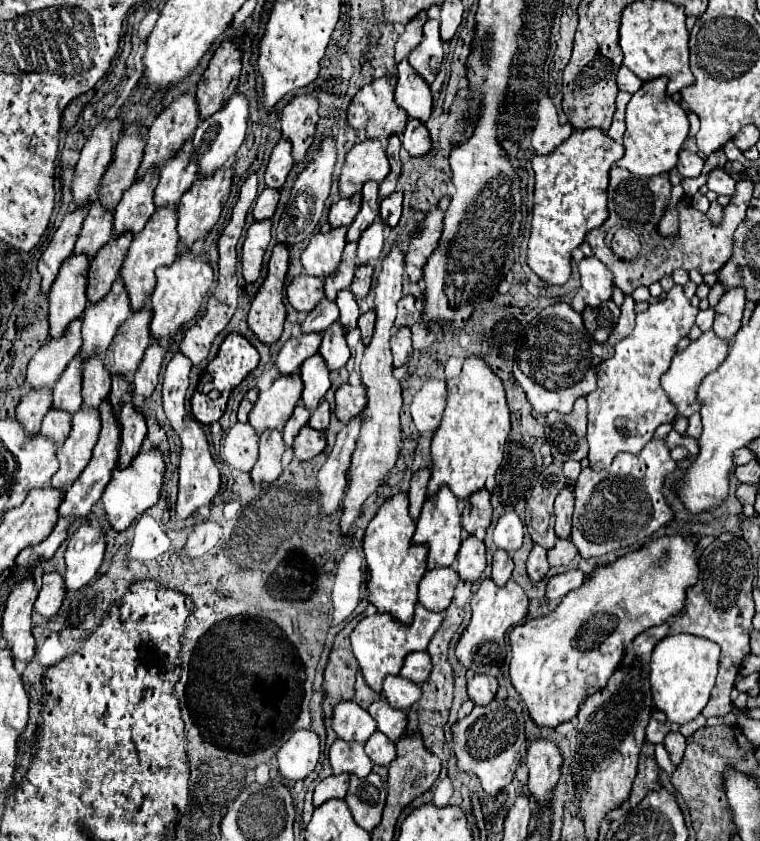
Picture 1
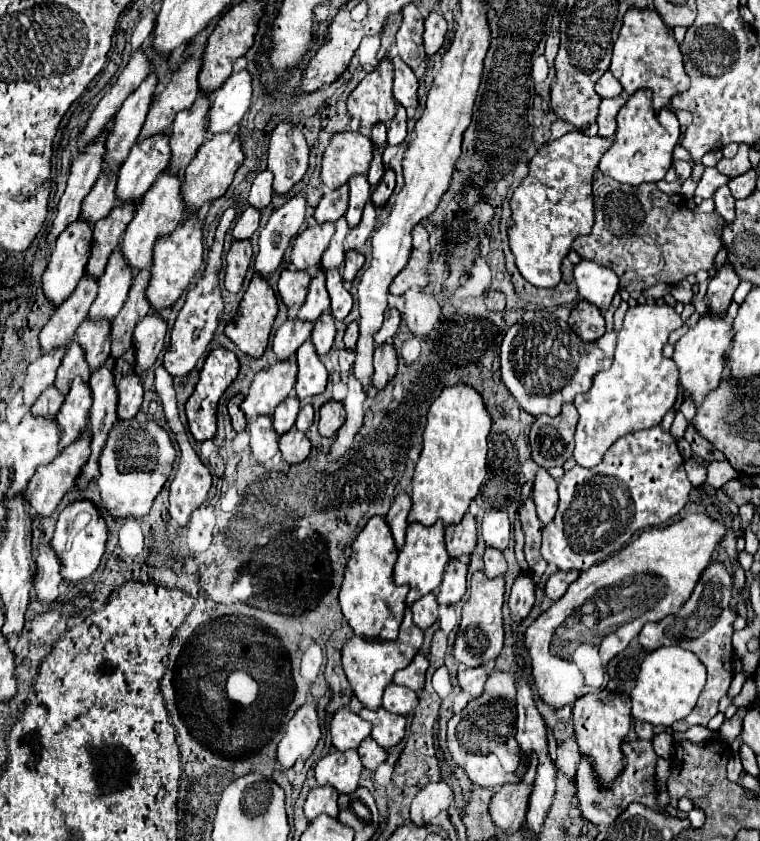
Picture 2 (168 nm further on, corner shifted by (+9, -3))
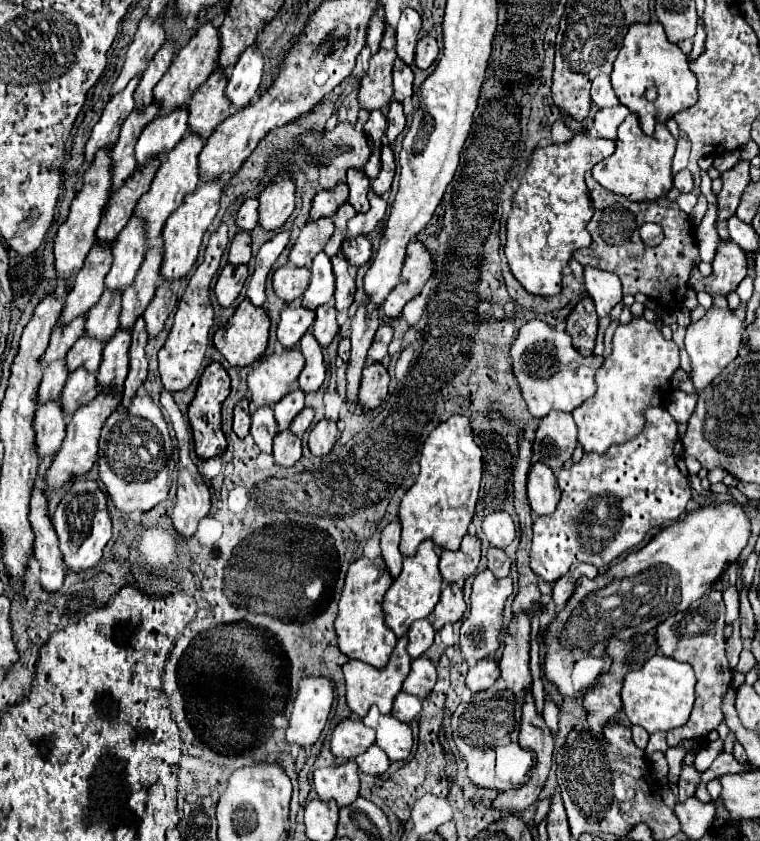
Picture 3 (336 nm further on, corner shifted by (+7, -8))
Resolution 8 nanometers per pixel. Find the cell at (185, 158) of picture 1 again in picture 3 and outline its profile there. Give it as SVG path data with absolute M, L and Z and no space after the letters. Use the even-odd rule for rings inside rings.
M216 67L198 89L196 95L190 99L190 117L188 127L192 133L200 137L208 137L218 123L222 123L230 113L232 107L228 107L228 99L224 99L224 87L228 83L226 69Z

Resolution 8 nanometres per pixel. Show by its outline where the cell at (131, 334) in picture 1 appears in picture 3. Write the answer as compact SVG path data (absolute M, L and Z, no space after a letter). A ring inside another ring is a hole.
M152 247L146 251L146 259L138 269L136 279L124 291L122 295L122 313L120 313L120 327L122 329L132 329L134 321L146 311L148 303L154 297L158 279L160 279L160 259L162 259L162 249Z

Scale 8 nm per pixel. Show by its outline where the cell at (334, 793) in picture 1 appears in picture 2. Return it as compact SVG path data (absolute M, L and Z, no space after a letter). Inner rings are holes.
M318 786L310 790L306 804L304 804L304 814L308 820L314 820L318 814L326 812L330 816L338 816L338 792L332 786Z

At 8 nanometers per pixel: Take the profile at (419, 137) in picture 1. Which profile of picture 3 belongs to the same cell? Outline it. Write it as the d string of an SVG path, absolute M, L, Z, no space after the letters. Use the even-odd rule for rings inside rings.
M390 101L390 107L388 107L388 129L386 129L386 137L388 137L388 141L392 143L396 137L398 137L398 133L402 133L402 129L404 129L404 125L406 125L406 121L404 121L404 111L402 111L402 103L398 103L398 101Z

